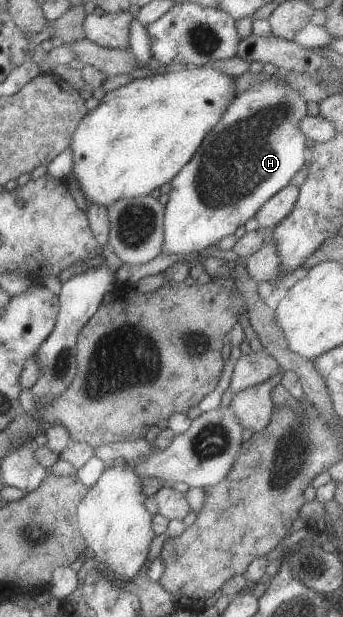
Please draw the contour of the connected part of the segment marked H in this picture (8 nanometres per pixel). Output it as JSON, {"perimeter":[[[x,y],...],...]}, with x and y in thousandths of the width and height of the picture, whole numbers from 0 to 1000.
{"perimeter":[[[781,126],[679,157],[641,194],[624,201],[624,207],[606,211],[606,217],[595,217],[595,227],[583,230],[560,256],[496,293],[499,303],[475,347],[469,408],[574,413],[741,352],[758,332],[828,305],[857,280],[886,269],[892,220],[869,211],[869,198],[892,185],[898,182],[886,159],[845,136],[810,126]]]}

